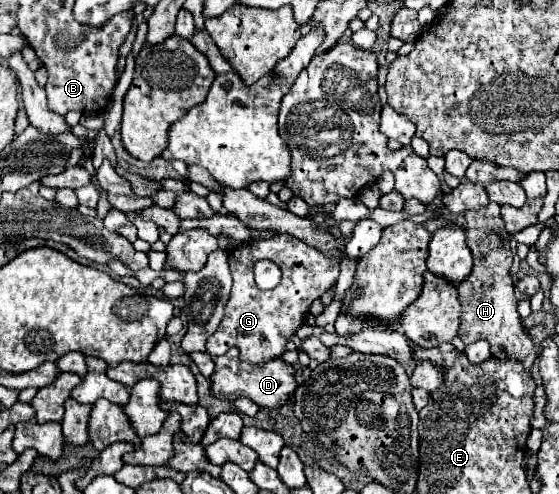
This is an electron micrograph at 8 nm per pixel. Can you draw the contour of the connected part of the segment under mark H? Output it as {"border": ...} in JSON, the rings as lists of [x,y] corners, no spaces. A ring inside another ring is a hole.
{"border":[[[488,205],[486,213],[482,211],[466,211],[466,243],[474,255],[472,273],[462,281],[458,289],[458,299],[462,303],[462,317],[458,327],[458,337],[468,345],[478,339],[486,339],[490,343],[492,357],[520,361],[526,371],[532,369],[536,359],[536,349],[532,337],[526,333],[522,319],[516,311],[518,299],[514,293],[514,281],[510,275],[512,251],[510,251],[510,233],[504,229],[504,221],[500,221],[500,207]],[[496,207],[496,213],[494,213]],[[498,219],[498,221],[492,221]]]}

